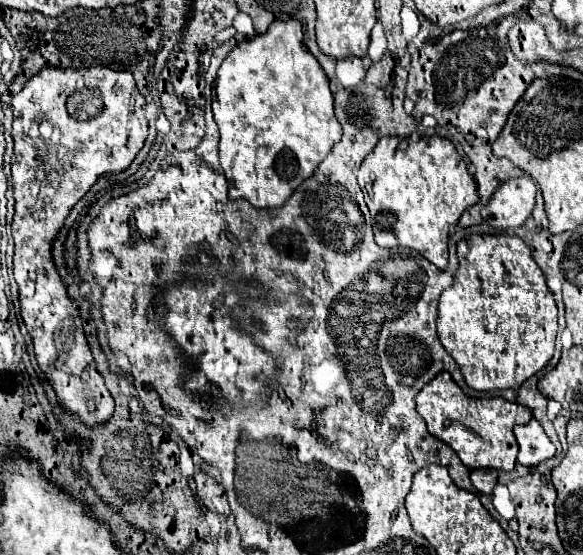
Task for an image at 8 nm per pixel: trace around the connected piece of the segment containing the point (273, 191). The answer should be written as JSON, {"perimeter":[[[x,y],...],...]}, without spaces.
{"perimeter":[[[277,21],[265,35],[239,43],[225,57],[215,77],[213,115],[221,131],[219,159],[229,183],[229,197],[245,199],[253,207],[281,207],[341,139],[329,79],[305,47],[299,21]]]}

